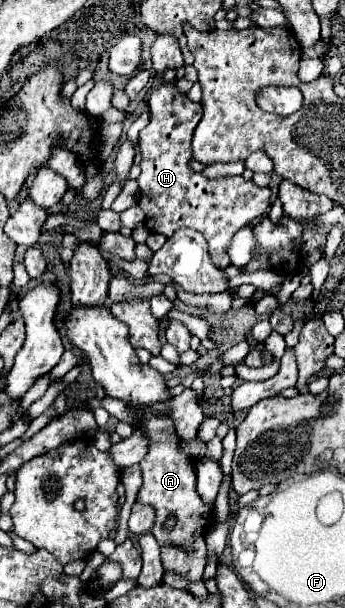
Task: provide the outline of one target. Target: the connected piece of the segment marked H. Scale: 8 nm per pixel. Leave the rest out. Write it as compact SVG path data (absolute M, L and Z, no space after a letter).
M161 84L151 92L149 98L151 122L139 134L141 148L141 174L137 178L141 188L139 206L145 212L145 226L151 232L171 236L183 226L201 232L209 244L209 256L219 268L229 264L227 246L233 234L247 226L251 220L261 218L269 208L271 190L259 188L243 176L207 180L187 168L191 156L193 130L201 120L201 104L189 102L175 84Z

